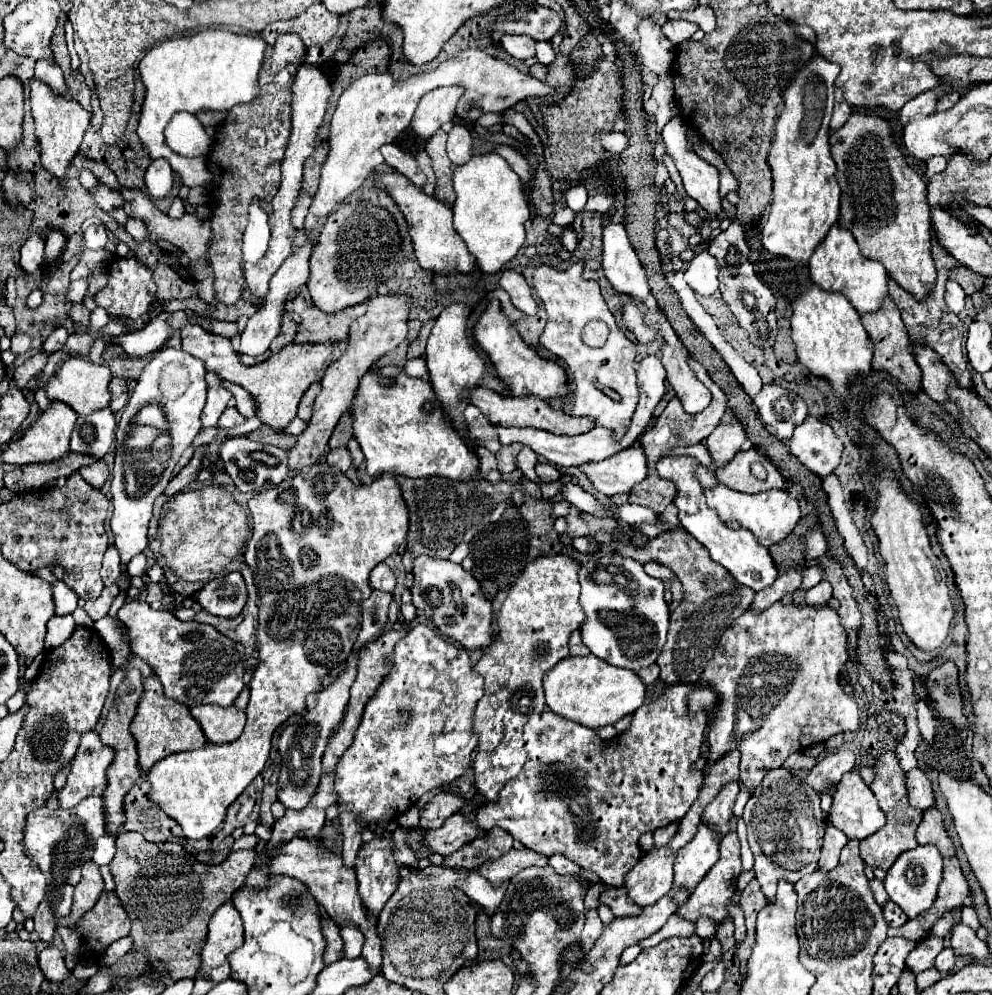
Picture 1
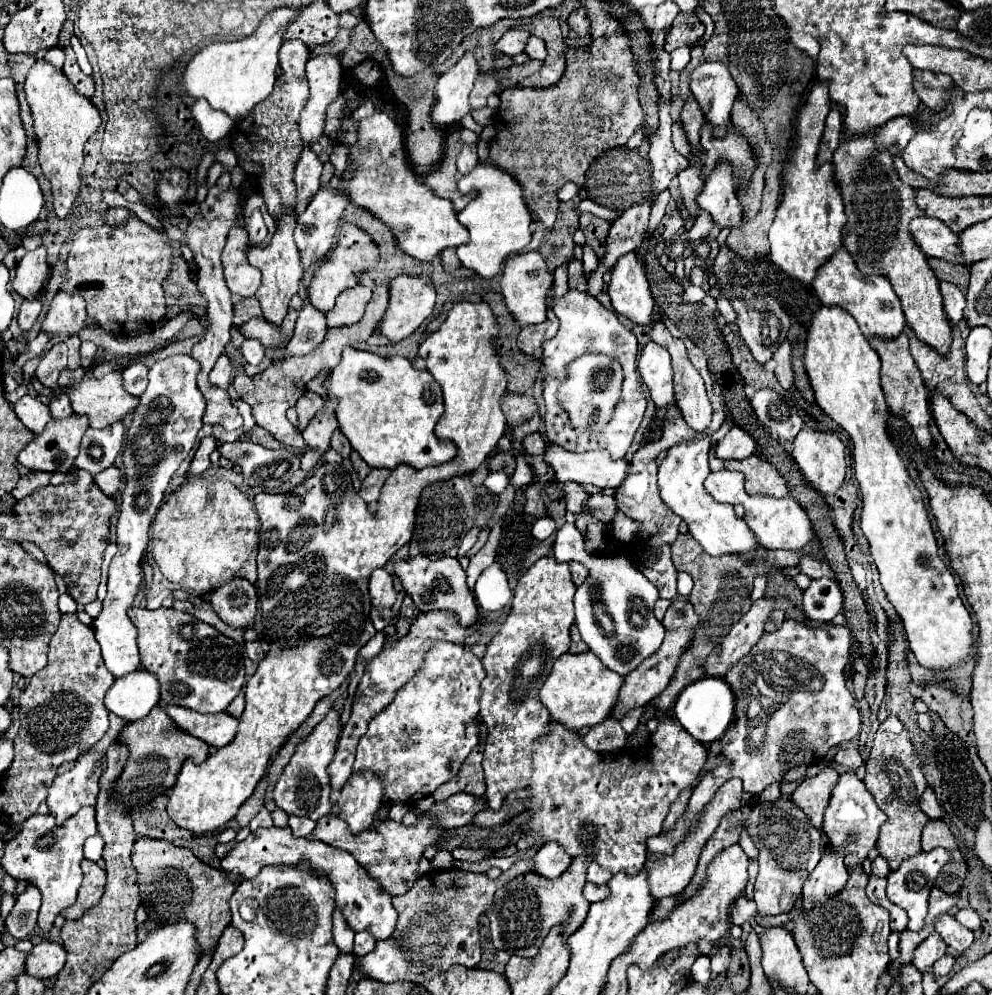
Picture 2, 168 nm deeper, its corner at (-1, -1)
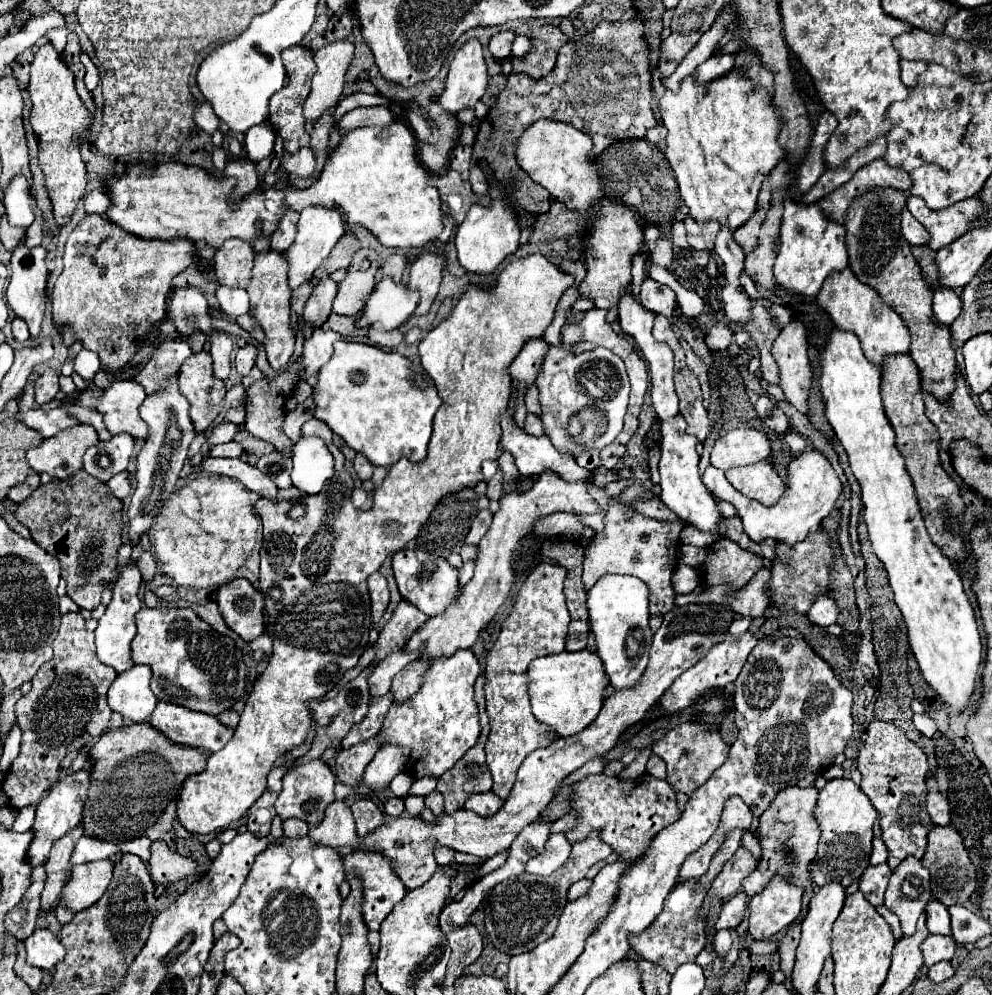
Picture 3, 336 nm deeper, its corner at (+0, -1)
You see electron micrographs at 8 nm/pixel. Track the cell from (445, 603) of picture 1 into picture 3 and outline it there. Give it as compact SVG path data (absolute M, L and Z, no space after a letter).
M406 548L406 550L400 550L394 554L392 568L394 568L394 578L396 578L402 598L408 600L410 604L414 604L418 610L422 610L428 616L442 614L460 596L458 570L454 566L450 566L446 558L422 552L418 548L414 548L414 550Z

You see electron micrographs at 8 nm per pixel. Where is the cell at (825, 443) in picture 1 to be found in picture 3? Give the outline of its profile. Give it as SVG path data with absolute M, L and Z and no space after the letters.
M812 450L812 452L802 452L800 456L796 456L788 468L786 468L786 490L782 494L782 498L774 504L774 506L764 506L764 504L756 504L756 500L750 500L746 496L742 496L724 476L722 470L714 468L714 466L708 466L704 476L702 476L702 482L704 486L718 498L718 500L726 500L730 502L742 524L744 524L744 532L754 540L754 542L760 542L760 540L766 540L766 538L772 538L776 542L784 542L788 546L796 544L796 542L802 542L810 530L816 530L822 522L822 518L826 518L830 514L830 510L834 508L840 492L842 492L842 484L836 476L836 472L832 470L830 462L818 452L818 450Z

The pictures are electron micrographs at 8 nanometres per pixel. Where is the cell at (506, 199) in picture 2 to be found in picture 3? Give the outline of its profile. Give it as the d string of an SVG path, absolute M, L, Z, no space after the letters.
M496 184L490 188L490 198L492 204L490 208L484 206L472 206L466 220L456 228L456 250L458 250L458 262L460 266L464 266L466 270L474 272L474 274L492 274L504 258L508 258L510 254L514 254L520 246L520 228L516 224L516 216L512 214L512 210L506 206L506 190L504 186Z

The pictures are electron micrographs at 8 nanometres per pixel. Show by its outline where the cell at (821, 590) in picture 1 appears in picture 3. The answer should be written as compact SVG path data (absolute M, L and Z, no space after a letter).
M824 594L824 596L818 596L816 602L812 604L812 608L808 610L808 620L816 626L830 626L836 622L836 616L838 616L838 608L834 604L834 598L832 594Z

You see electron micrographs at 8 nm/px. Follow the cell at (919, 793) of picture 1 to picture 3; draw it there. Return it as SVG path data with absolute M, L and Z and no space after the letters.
M936 790L928 792L926 808L928 808L928 814L930 814L934 824L938 824L938 826L948 826L950 824L950 804L948 804L944 794L940 794Z

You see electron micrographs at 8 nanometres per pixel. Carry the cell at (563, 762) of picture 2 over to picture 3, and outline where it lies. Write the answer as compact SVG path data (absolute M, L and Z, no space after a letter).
M606 774L586 776L574 784L574 796L570 802L572 810L578 812L576 828L566 832L570 842L586 838L590 832L600 830L600 836L606 844L614 848L622 860L632 860L648 850L652 838L666 828L668 824L676 822L682 810L676 806L676 792L666 780L652 778L644 774L632 782L622 782L618 778L610 778Z

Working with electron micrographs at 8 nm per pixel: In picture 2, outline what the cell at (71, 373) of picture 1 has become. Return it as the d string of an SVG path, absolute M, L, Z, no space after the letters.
M111 372L103 378L83 378L67 388L75 414L85 414L91 428L107 428L123 420L125 414L137 408L137 398L121 388L121 372Z

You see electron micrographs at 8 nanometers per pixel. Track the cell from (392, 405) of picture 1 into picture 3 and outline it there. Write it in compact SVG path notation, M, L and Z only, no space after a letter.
M338 340L334 342L330 362L318 372L318 384L314 386L312 398L316 402L314 416L326 422L334 434L338 434L352 450L364 454L374 466L392 466L402 456L412 462L422 462L426 458L432 418L440 408L440 396L420 360L406 358L398 352L384 352L368 344Z

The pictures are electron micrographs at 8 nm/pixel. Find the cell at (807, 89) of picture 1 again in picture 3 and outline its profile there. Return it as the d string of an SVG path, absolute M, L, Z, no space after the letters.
M786 202L780 226L780 250L774 264L776 282L794 294L816 296L824 280L832 272L840 272L848 266L848 252L844 238L846 228L842 224L824 218L824 212L820 210L818 204L800 206L796 202Z

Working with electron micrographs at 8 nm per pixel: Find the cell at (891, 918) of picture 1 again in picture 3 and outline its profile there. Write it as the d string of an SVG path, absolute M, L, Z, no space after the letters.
M876 864L876 866L868 866L864 870L864 874L860 876L860 892L864 894L864 898L872 904L872 906L880 906L884 902L884 890L888 886L892 870L888 868L888 864Z

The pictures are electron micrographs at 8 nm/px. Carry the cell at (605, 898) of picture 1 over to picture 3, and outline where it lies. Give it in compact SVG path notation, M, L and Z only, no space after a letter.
M586 878L580 880L580 882L576 882L576 884L572 884L570 890L568 890L568 900L572 902L572 900L584 896L590 890L590 886L592 886L592 880L586 880Z

